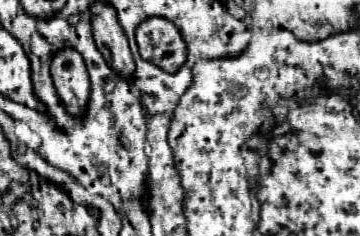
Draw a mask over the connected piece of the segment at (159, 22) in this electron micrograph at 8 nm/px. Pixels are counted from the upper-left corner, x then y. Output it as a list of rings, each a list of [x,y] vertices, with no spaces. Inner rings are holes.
[[[151,16],[137,26],[135,40],[143,60],[167,70],[177,72],[185,62],[185,42],[179,30],[167,18]]]

